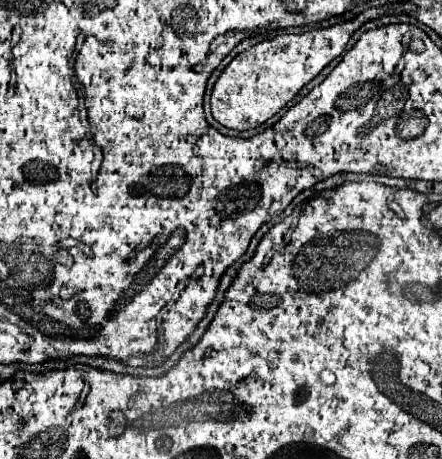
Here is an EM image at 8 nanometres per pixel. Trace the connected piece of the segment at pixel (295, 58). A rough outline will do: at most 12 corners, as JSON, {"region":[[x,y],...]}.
{"region":[[358,18],[280,34],[222,70],[210,100],[260,126],[342,54]]}

